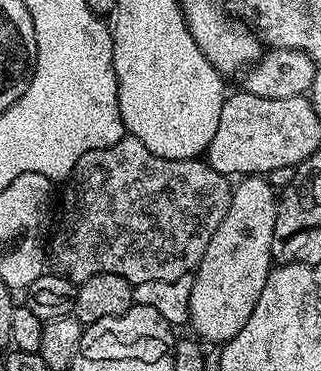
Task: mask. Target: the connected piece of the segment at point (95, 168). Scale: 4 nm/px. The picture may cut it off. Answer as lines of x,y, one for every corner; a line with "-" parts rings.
124,134
122,139
109,145
105,149
93,149
77,161
70,179
66,180
63,191
63,216
58,216
57,226
49,239
49,263
58,274
64,275
71,283
76,285
89,281
89,277
97,277
97,273
117,273
117,277
125,277
132,285
141,281
177,281
177,277
191,275
199,266
201,257
205,257
205,249
209,249
209,241
213,233
217,233
217,225
225,221
231,204
232,184
228,176
217,173
202,158
194,159
170,159
169,157
157,157
157,153
149,153
141,141
137,141
132,135

